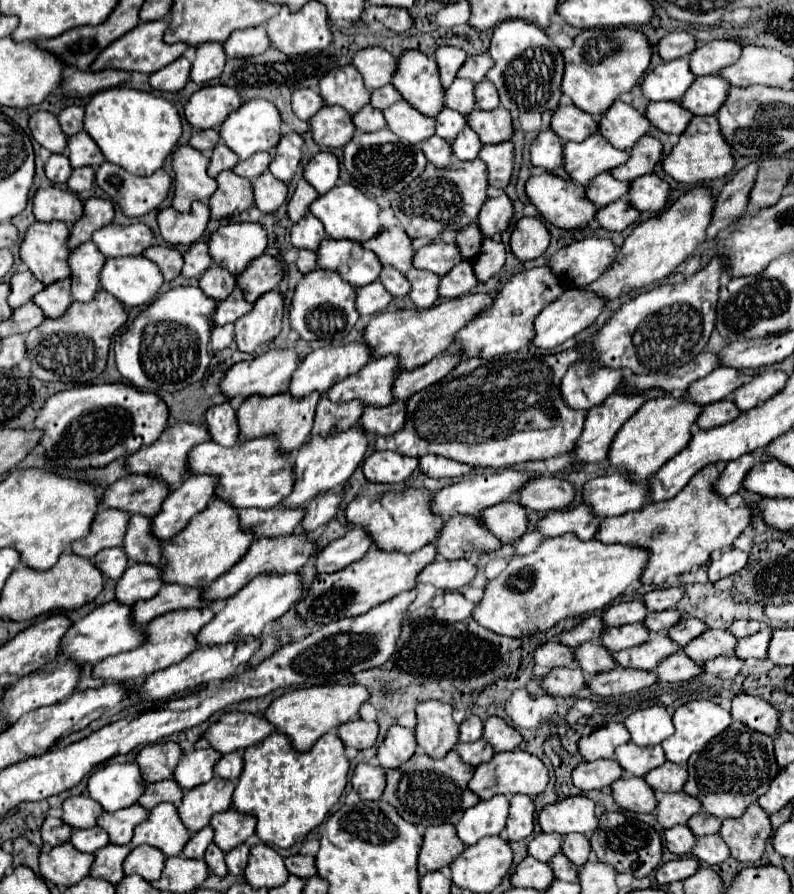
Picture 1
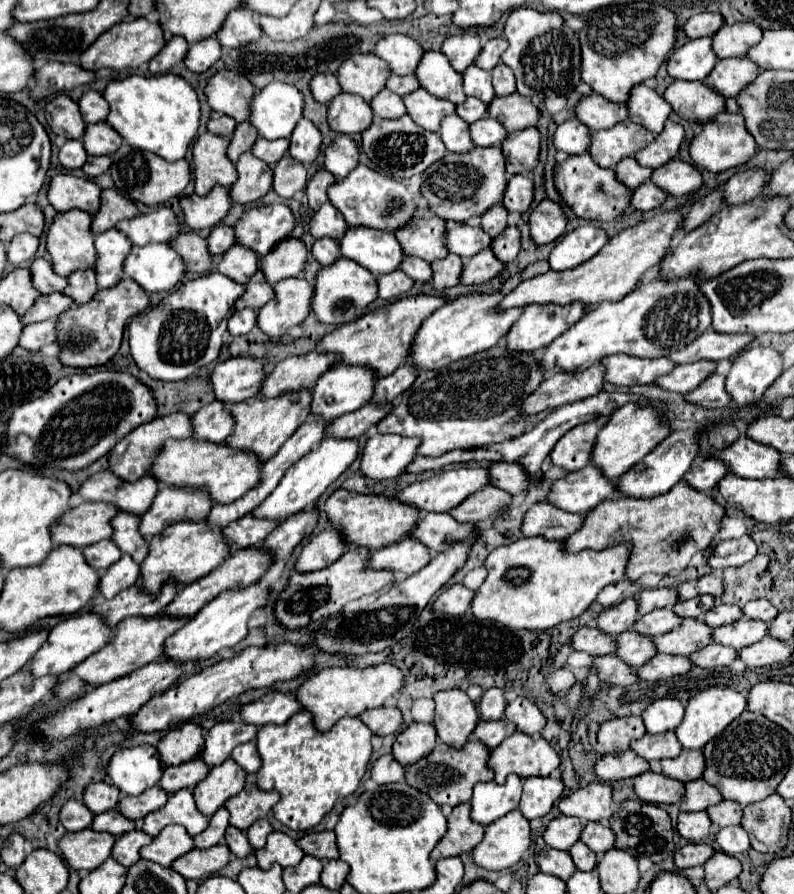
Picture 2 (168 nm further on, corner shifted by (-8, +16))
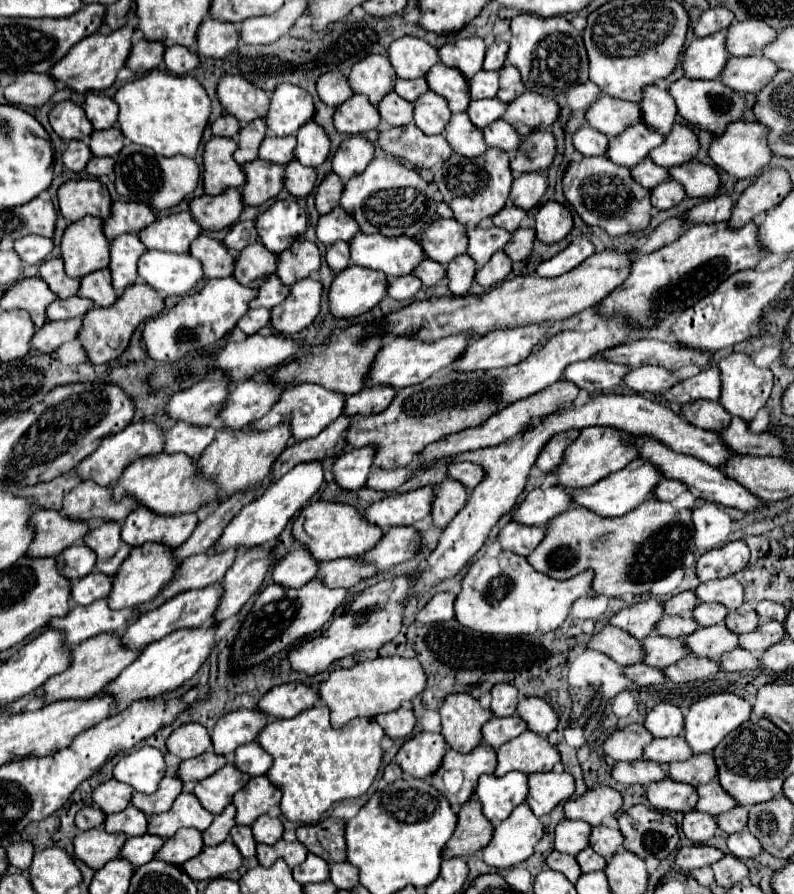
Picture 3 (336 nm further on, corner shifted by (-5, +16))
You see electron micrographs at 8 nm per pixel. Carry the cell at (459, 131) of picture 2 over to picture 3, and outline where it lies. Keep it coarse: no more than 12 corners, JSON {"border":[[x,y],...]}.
{"border":[[466,112],[452,114],[446,140],[454,152],[476,158],[488,150]]}

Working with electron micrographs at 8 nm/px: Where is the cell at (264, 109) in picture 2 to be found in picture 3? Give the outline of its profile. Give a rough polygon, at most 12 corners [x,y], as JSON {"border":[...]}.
{"border":[[280,84],[266,124],[276,136],[296,134],[312,120],[312,96]]}

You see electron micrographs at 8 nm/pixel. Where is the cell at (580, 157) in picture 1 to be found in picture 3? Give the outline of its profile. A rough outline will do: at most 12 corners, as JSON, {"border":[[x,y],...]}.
{"border":[[644,122],[610,138],[606,156],[636,166],[664,142]]}

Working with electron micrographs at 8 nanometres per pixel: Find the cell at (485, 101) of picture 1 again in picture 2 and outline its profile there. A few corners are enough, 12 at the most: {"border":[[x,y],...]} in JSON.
{"border":[[499,62],[493,70],[495,96],[515,92],[511,68]]}

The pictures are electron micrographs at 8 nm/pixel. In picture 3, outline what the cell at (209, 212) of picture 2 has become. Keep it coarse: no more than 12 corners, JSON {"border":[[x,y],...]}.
{"border":[[242,192],[190,202],[192,216],[206,232],[236,224],[244,208]]}

